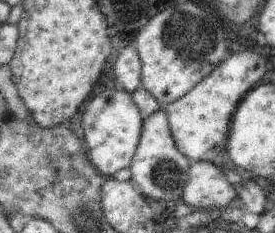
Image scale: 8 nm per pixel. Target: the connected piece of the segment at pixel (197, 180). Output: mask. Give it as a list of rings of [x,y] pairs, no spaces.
[[[212,162],[192,163],[189,180],[183,192],[185,204],[199,209],[225,209],[238,196],[223,170]]]

